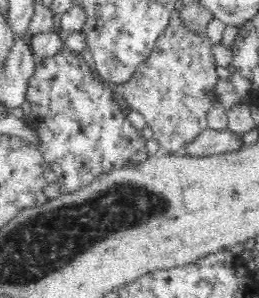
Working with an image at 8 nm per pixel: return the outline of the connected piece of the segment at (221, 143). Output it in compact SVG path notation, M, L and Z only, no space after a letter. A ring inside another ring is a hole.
M207 128L186 144L181 153L188 157L208 158L211 155L234 152L241 144L241 135L228 128L220 131Z

